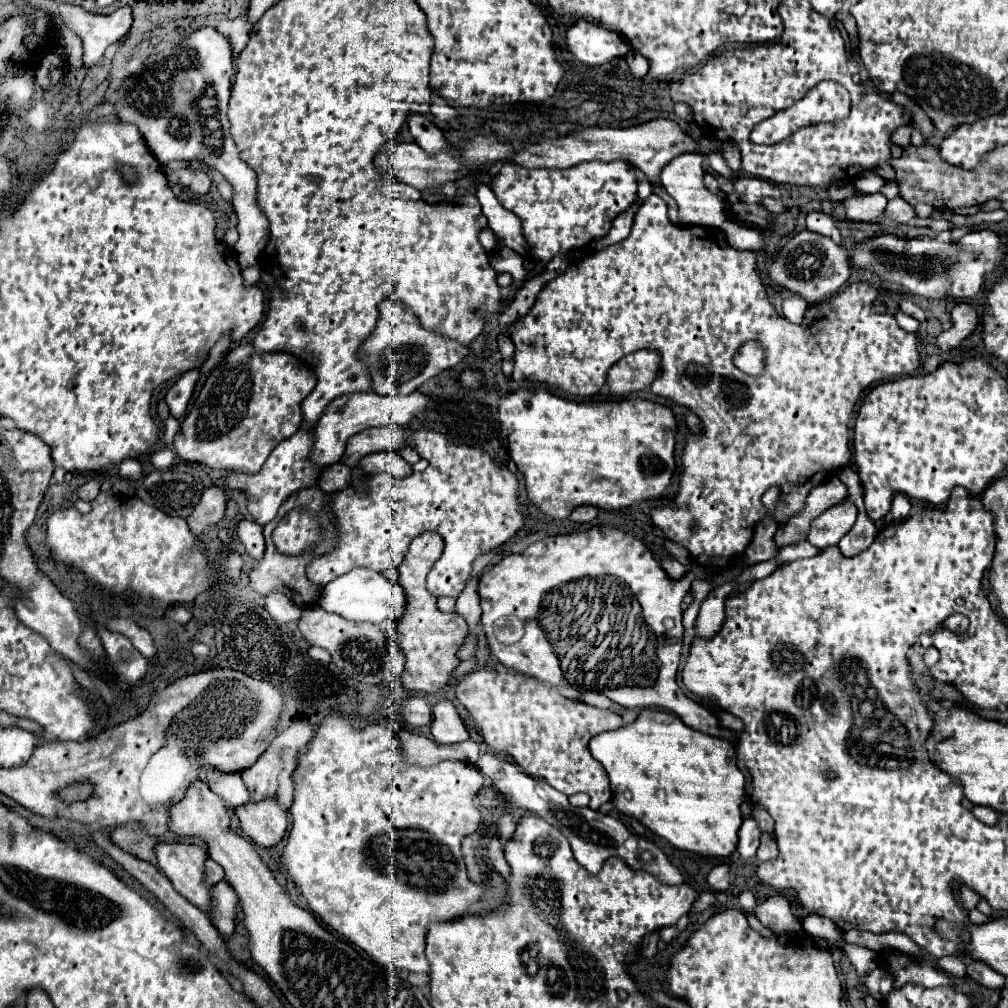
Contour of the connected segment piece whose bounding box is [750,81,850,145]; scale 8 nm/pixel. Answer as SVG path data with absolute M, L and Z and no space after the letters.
M820 81L816 87L812 87L808 91L808 95L800 101L796 101L796 105L784 109L784 111L778 111L776 115L772 115L770 119L758 123L752 133L750 133L750 141L752 143L758 143L758 145L774 145L782 139L786 139L788 135L792 135L794 131L798 131L800 127L808 127L808 125L816 125L816 123L824 123L824 121L836 121L836 119L842 119L846 117L850 111L850 95L848 91L840 85L840 83L834 83L834 81Z

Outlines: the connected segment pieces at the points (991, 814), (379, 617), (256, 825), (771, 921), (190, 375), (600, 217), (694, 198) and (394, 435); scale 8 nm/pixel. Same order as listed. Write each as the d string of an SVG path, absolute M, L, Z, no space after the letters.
M974 806L972 813L981 822L990 826L995 825L998 821L998 813L990 809L990 807Z
M356 567L334 581L330 581L320 595L320 607L324 611L342 615L352 621L370 621L370 623L384 623L394 621L404 613L404 591L398 583L390 583L382 573L376 573L366 567Z
M264 799L260 803L240 805L236 809L242 821L242 831L260 847L274 847L286 833L286 813L276 799Z
M782 895L768 897L754 909L756 919L772 933L800 933L802 925L794 917L790 903Z
M194 367L192 371L186 371L168 391L166 395L166 403L170 407L170 413L176 417L176 419L182 419L186 407L188 407L188 401L192 397L192 391L194 391L194 385L200 377L200 367Z
M586 161L570 169L524 169L504 163L492 179L492 191L506 209L520 217L530 255L544 267L554 255L604 237L614 217L636 201L636 177L622 161Z
M688 153L688 155L678 155L672 159L660 173L660 183L666 189L666 193L678 203L680 209L680 219L686 225L698 225L698 227L720 227L726 221L726 211L724 211L724 201L710 193L702 179L704 179L704 167L702 167L704 157L698 153Z
M374 427L364 429L348 439L348 461L346 451L342 455L342 463L356 467L358 461L372 451L398 451L408 443L408 433L404 427Z

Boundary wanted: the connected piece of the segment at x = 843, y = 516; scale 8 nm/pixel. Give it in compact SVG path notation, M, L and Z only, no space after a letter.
M844 501L836 507L830 507L820 517L812 521L808 541L816 547L832 547L836 545L856 523L858 511L852 501Z

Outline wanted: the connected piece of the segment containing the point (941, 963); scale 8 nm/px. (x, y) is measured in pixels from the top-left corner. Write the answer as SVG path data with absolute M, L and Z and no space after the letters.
M944 956L937 961L937 966L957 977L966 976L965 964L956 956Z

